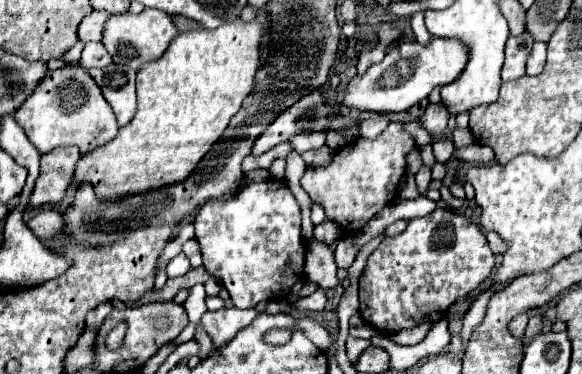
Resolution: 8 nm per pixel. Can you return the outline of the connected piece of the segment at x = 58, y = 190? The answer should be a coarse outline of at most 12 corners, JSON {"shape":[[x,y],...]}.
{"shape":[[64,146],[42,156],[30,206],[60,202],[80,152]]}

